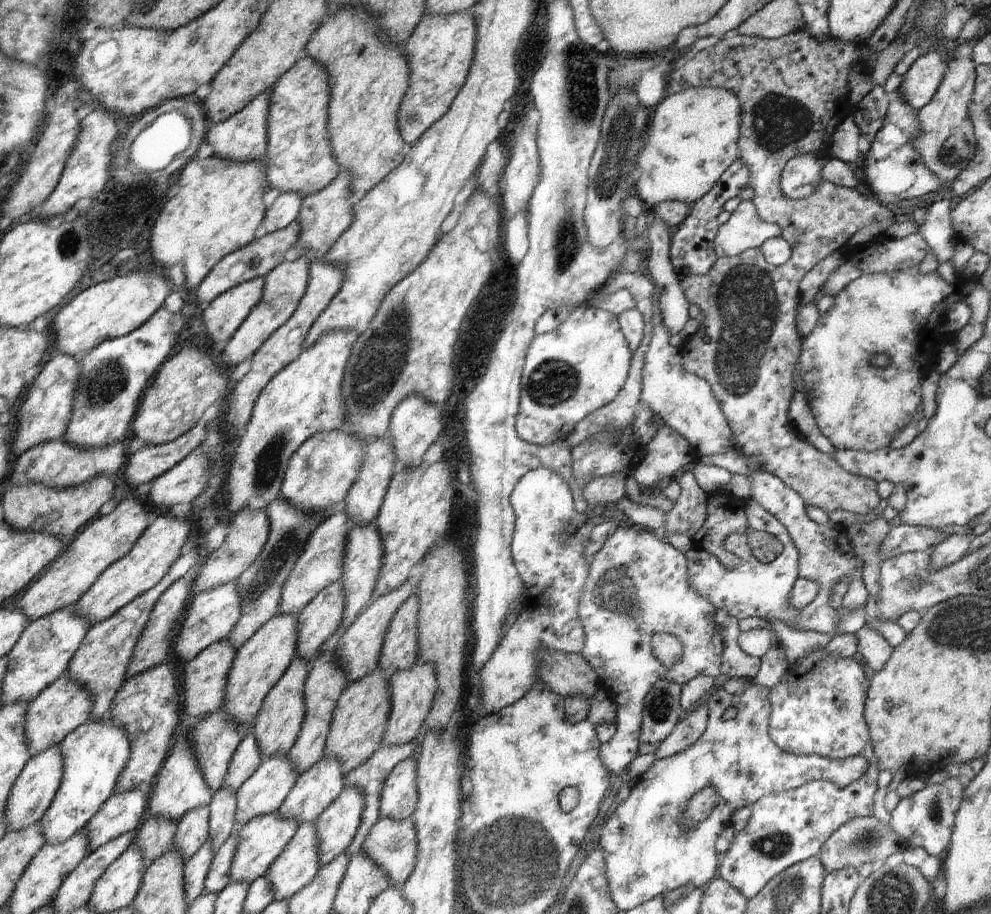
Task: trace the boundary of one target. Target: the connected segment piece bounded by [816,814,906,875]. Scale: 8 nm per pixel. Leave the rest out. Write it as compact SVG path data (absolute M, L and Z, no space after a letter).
M872 814L872 816L852 818L840 826L828 840L824 841L816 857L822 863L827 875L844 867L857 869L862 865L883 863L892 854L904 851L905 847L906 842L902 842L902 838L892 830L892 826L889 823L884 824Z

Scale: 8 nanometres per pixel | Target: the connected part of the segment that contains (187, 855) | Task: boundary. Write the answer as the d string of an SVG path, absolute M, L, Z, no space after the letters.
M209 806L196 808L177 822L176 834L172 850L178 850L180 858L188 862L200 850L200 846L208 839Z

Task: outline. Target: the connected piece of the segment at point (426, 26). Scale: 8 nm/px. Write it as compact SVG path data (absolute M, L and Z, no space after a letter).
M468 10L456 14L425 14L404 45L408 60L408 90L398 108L398 132L406 144L415 143L448 110L462 88L476 48L476 22Z

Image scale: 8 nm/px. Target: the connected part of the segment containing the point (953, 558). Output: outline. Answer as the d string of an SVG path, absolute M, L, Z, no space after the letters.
M973 533L969 534L949 534L942 544L938 544L930 556L930 572L942 570L950 564L956 564L960 558L968 553Z

